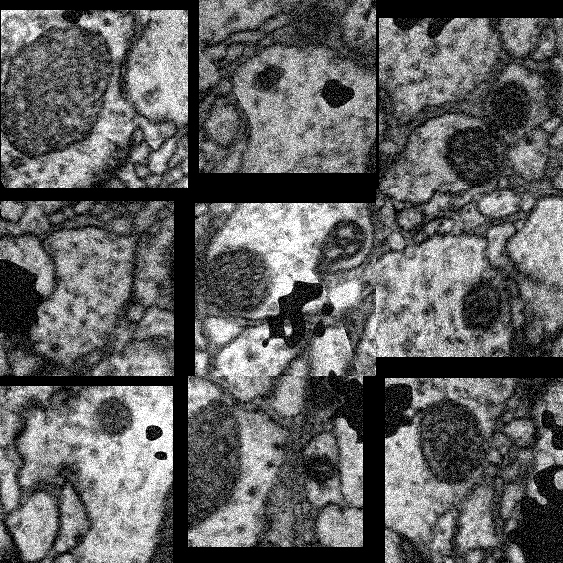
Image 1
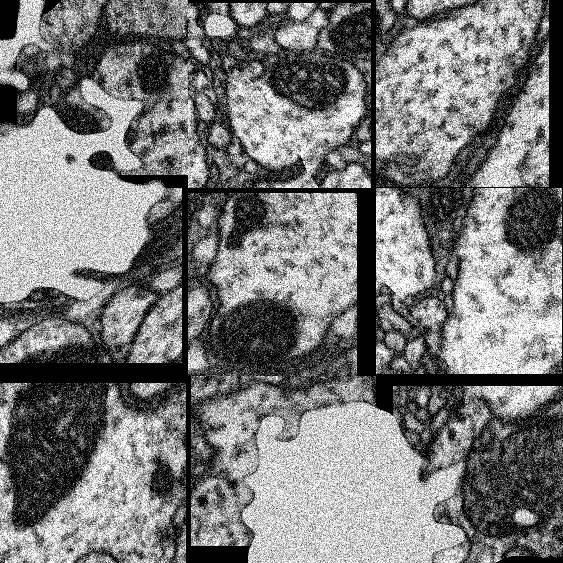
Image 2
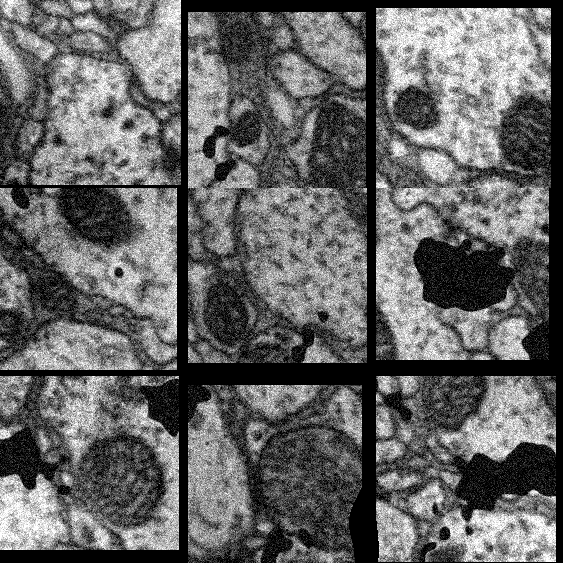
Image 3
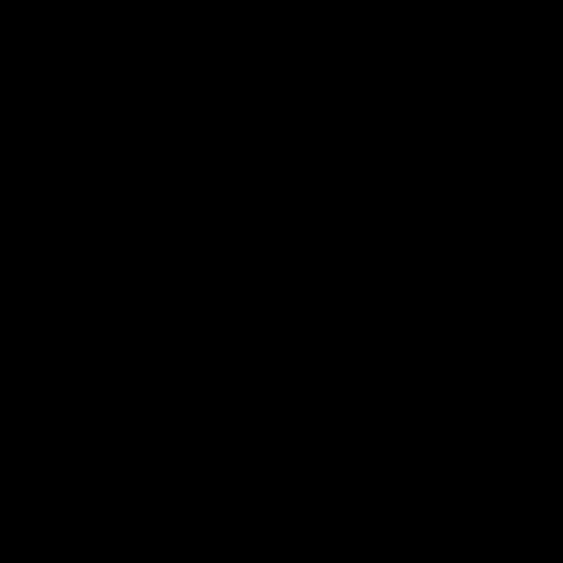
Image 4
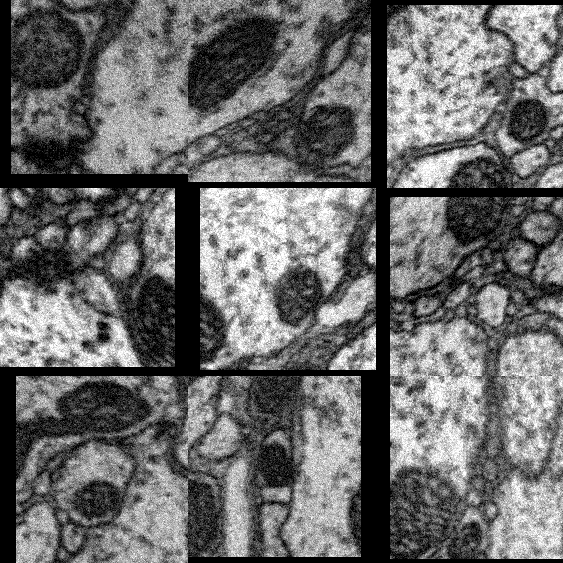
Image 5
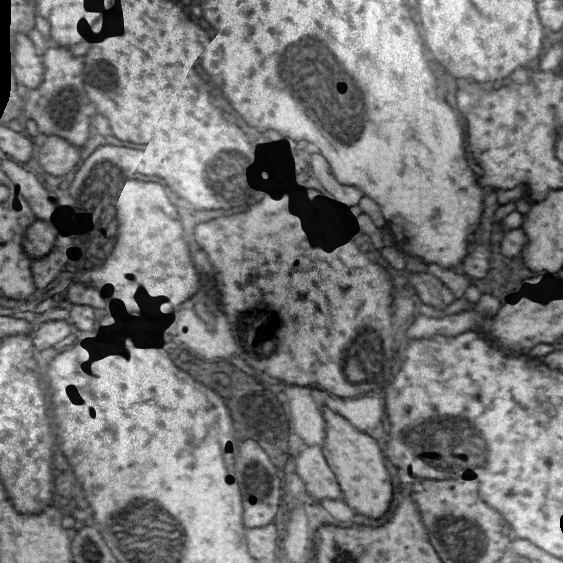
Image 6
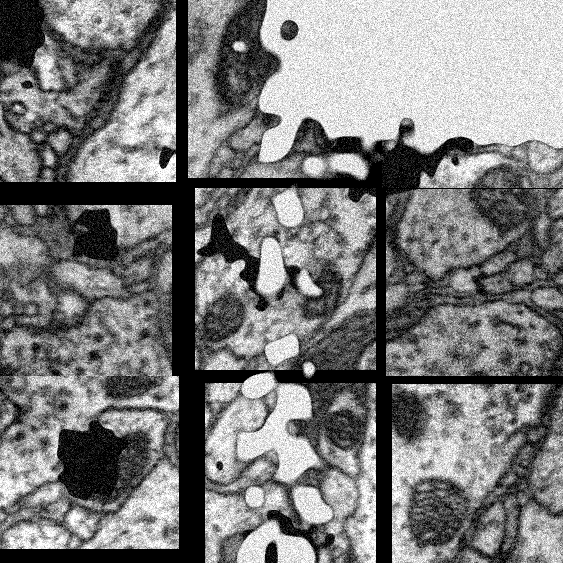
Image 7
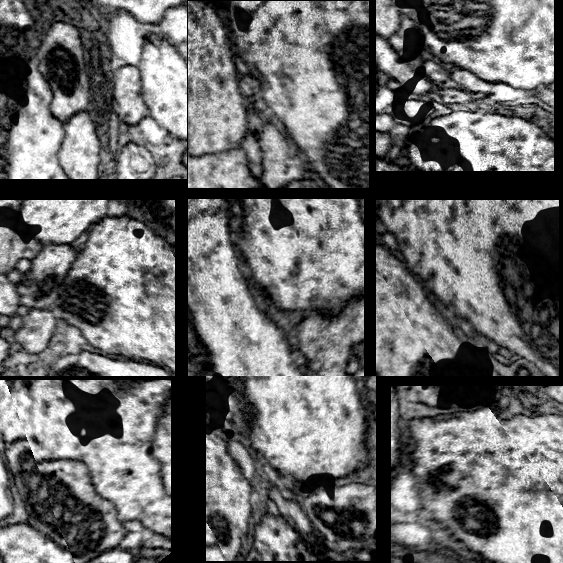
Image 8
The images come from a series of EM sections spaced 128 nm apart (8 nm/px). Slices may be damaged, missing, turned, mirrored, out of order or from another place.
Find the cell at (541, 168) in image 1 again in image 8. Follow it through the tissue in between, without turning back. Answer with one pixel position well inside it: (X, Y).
(39, 324)

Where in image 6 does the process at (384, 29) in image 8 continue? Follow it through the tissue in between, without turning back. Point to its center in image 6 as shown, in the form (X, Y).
(39, 201)

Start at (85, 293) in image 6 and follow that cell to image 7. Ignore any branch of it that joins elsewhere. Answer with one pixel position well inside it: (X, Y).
(498, 264)

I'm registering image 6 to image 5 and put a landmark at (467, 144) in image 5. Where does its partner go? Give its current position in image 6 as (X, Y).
(116, 143)

